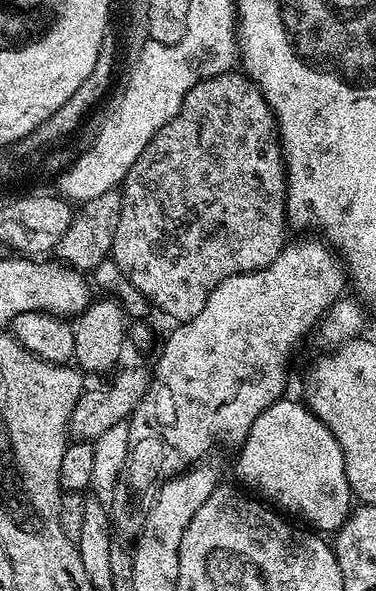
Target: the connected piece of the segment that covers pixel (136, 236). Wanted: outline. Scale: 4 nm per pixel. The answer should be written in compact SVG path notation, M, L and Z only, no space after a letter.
M233 71L223 73L217 77L211 77L200 81L182 99L182 107L166 127L150 139L146 151L138 155L138 159L130 167L122 182L122 215L118 218L118 232L114 234L114 243L110 258L121 268L122 275L126 277L145 296L151 308L161 309L168 317L173 317L173 322L179 323L194 319L202 307L206 307L206 299L210 299L210 291L221 285L226 279L230 279L239 273L253 273L278 259L278 255L289 240L290 226L288 223L288 175L284 171L284 151L280 144L280 135L276 127L276 116L272 108L266 103L260 88L243 72Z

